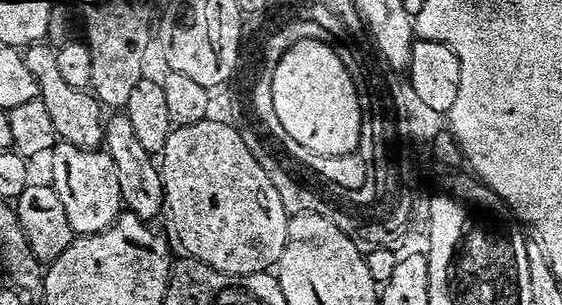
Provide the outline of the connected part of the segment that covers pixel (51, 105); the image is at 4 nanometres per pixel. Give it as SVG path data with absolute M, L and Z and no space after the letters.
M45 42L28 45L24 49L23 57L27 70L37 83L39 98L43 106L47 106L47 114L51 114L51 122L55 126L58 137L66 144L74 144L80 148L96 148L103 140L102 105L96 96L88 91L67 86L67 81L61 77L59 66L55 63L56 51Z

